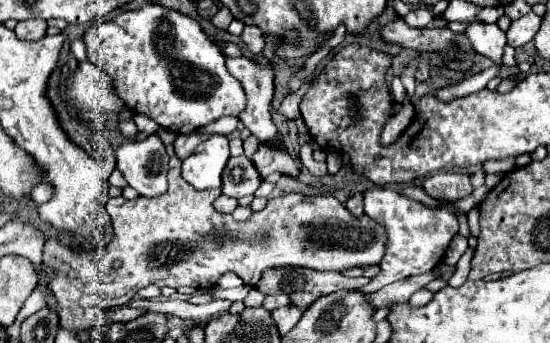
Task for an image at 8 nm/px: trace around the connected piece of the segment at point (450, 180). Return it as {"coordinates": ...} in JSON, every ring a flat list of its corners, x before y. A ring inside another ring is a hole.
{"coordinates":[[464,171,434,173,422,182,422,188,430,198,446,202,460,200,472,192,470,175]]}

